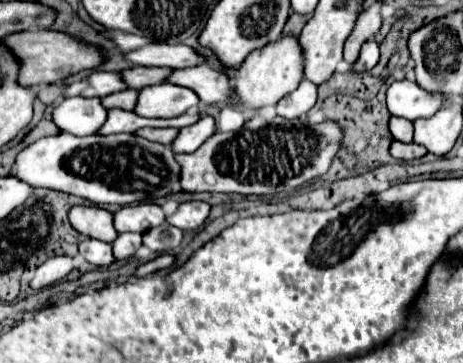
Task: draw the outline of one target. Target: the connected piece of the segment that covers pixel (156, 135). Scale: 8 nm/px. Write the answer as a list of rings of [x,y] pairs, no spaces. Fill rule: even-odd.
[[[139,129],[135,135],[141,135],[149,141],[155,141],[155,143],[163,143],[163,145],[169,145],[175,137],[177,137],[177,129]]]

